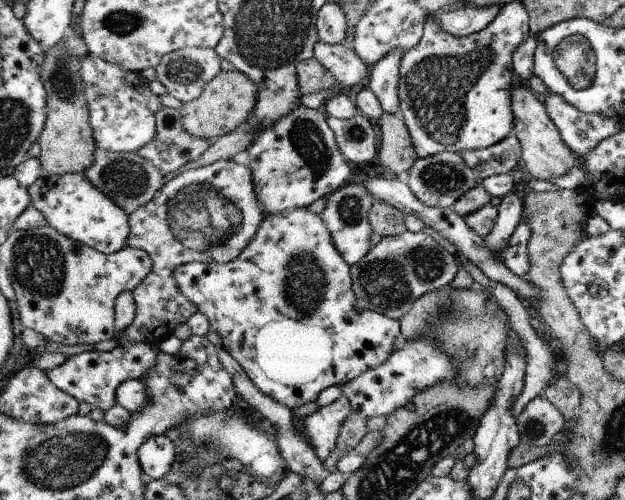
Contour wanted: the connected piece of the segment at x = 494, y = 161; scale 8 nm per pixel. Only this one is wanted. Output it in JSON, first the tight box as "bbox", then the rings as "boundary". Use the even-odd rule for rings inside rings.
{"bbox":[461,134,523,182],"boundary":[[[511,134],[508,138],[493,147],[475,151],[464,151],[461,154],[468,168],[475,170],[478,182],[491,175],[508,173],[522,160],[523,149],[519,138]]]}

